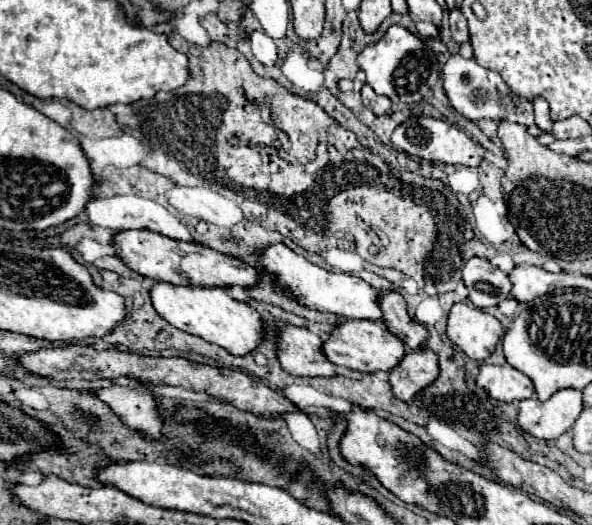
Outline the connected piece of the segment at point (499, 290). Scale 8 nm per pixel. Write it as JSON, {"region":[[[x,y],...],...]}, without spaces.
{"region":[[[469,259],[461,273],[465,287],[469,289],[469,299],[479,309],[499,305],[499,301],[503,301],[511,291],[509,277],[485,259]]]}

